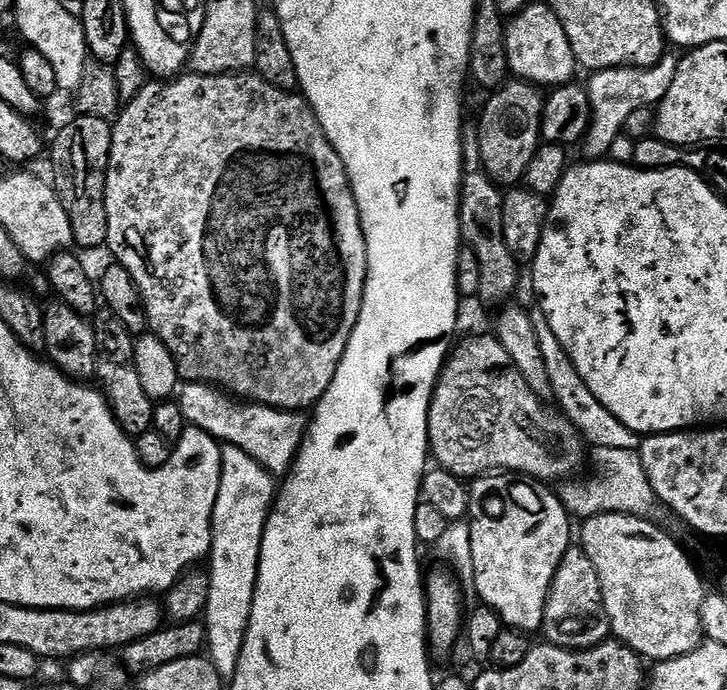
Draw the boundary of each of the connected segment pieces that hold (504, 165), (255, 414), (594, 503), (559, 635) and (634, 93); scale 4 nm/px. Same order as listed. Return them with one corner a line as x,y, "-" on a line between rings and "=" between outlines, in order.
516,78
501,84
484,104
484,113
480,116
480,136
478,135
478,164
497,186
519,185
526,174
526,166
530,166
530,158
534,158
540,148
540,119
545,101
542,92
540,96
540,90
537,85
=
195,382
185,383
179,389
178,403
191,427
200,428
221,445
246,450
273,478
283,478
292,471
306,435
306,420
301,413
245,402
213,385
=
611,446
592,448
590,464
596,473
585,483
580,478
569,478
559,485
558,495
569,517
587,518
598,516
602,512
617,512
627,516
641,516
643,520
652,520
652,504
654,497
650,478
646,478
646,470
642,466
642,458
637,449
614,450
=
579,546
569,547
554,574
546,598
542,636
549,644
575,652
593,648
609,639
608,615
604,609
598,570
594,570
594,562
590,562
584,549
=
665,54
657,64
649,68
607,68
587,77
589,80
586,80
586,87
592,107
592,120
582,141
585,161
595,162
609,155
607,152
615,146
616,139
621,139
626,118
630,118
634,110
659,105
666,90
670,90
670,82
674,82
677,63
677,57

